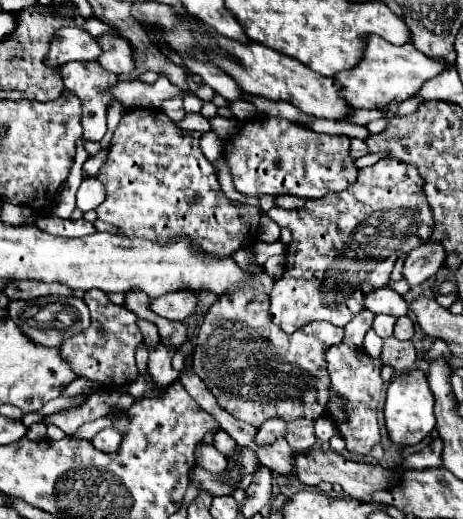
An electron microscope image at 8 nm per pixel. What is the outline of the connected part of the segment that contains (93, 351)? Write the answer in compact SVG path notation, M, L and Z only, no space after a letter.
M101 290L85 292L83 300L91 312L91 326L85 332L67 338L59 346L61 358L71 366L77 378L106 383L107 388L110 388L114 386L114 375L119 375L119 378L127 378L127 384L131 384L139 374L135 366L135 350L137 344L143 340L141 330L137 326L139 318L133 312L129 312L125 306L113 304L109 296Z

